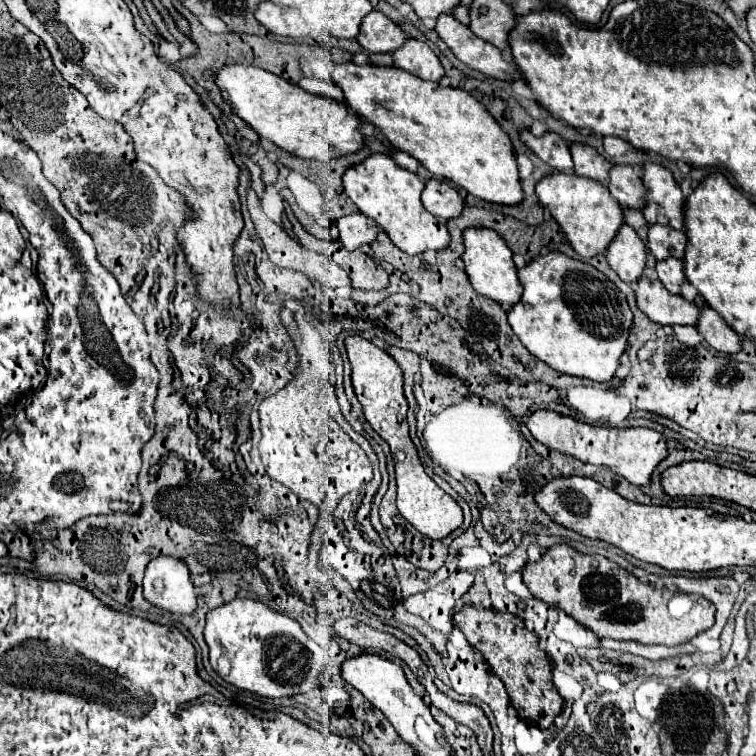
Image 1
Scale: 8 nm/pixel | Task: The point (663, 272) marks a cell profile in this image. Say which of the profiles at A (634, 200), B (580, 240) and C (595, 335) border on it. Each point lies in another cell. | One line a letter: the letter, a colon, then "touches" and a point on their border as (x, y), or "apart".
A: apart
B: apart
C: apart

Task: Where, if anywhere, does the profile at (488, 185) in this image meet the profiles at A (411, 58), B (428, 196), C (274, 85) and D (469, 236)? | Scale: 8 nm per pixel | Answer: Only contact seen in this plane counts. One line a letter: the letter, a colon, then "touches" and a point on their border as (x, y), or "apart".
A: touches (414, 74)
B: touches (444, 179)
C: touches (352, 111)
D: apart

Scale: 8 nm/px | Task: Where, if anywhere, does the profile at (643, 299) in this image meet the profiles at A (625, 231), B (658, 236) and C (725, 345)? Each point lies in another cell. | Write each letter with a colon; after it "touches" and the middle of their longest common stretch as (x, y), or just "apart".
A: touches (638, 278)
B: apart
C: touches (697, 316)

